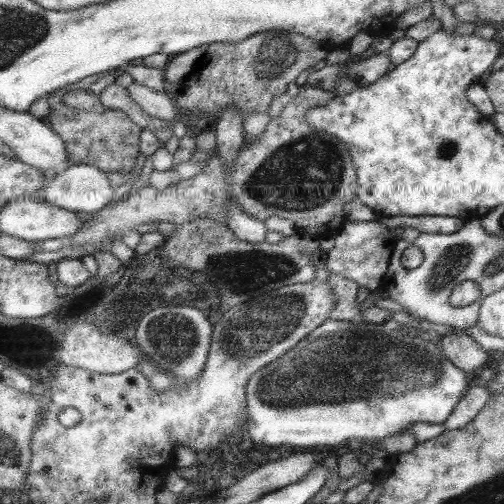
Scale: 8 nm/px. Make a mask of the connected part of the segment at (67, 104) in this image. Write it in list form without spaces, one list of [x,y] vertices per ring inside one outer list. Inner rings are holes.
[[[57,89],[45,96],[50,105],[50,113],[45,117],[50,121],[50,128],[63,140],[68,157],[68,166],[88,165],[107,172],[132,172],[138,152],[138,137],[142,132],[139,126],[127,119],[120,110],[113,110],[101,104],[97,95],[83,89]]]

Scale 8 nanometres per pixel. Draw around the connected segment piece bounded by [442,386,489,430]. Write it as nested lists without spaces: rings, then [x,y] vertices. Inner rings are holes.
[[[469,386],[465,394],[442,422],[445,430],[463,428],[487,403],[489,393],[484,386]]]

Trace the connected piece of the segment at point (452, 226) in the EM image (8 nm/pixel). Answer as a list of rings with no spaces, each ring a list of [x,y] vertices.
[[[392,216],[378,217],[377,221],[387,228],[409,226],[427,234],[451,234],[459,230],[463,224],[461,219],[450,216]]]

